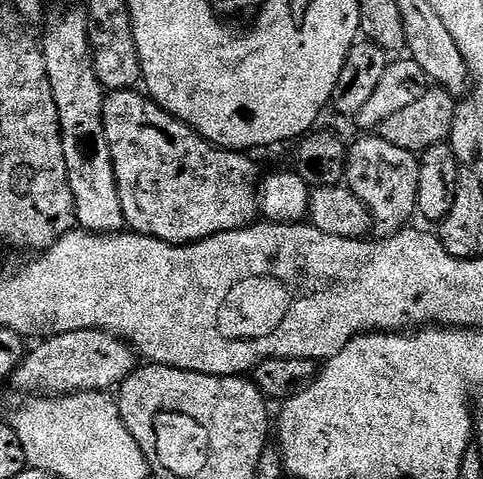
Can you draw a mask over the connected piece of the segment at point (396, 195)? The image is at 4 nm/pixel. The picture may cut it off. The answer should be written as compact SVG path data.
M365 134L362 140L354 142L347 152L347 187L365 203L369 213L373 215L375 232L378 237L388 238L402 231L410 223L409 215L417 212L417 195L419 194L420 159L407 150L399 150L399 146L391 146L391 142L383 142L376 134Z

